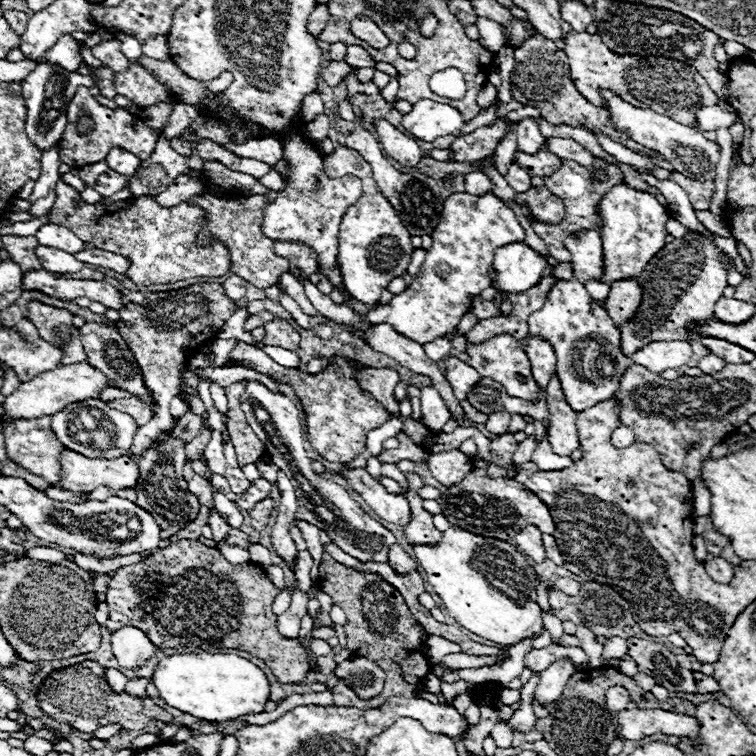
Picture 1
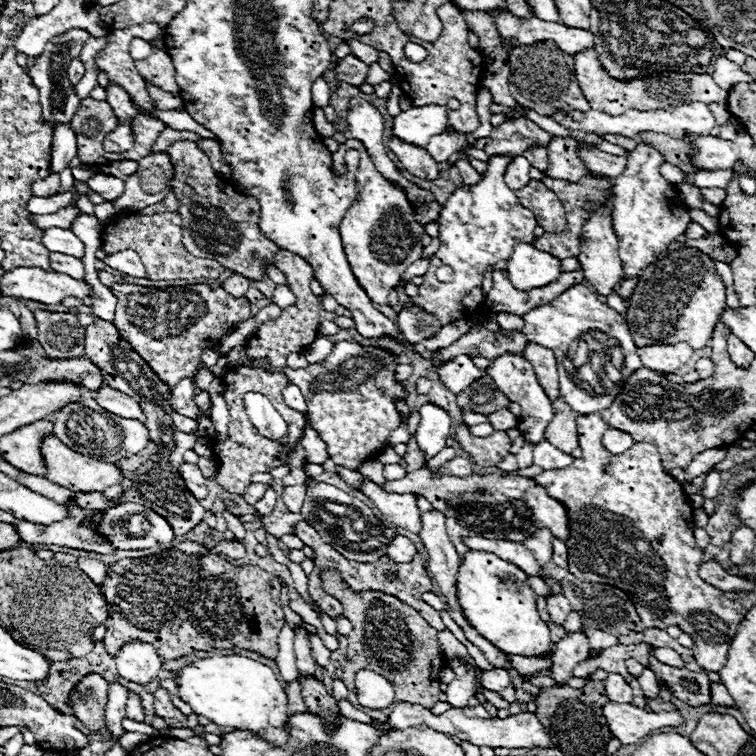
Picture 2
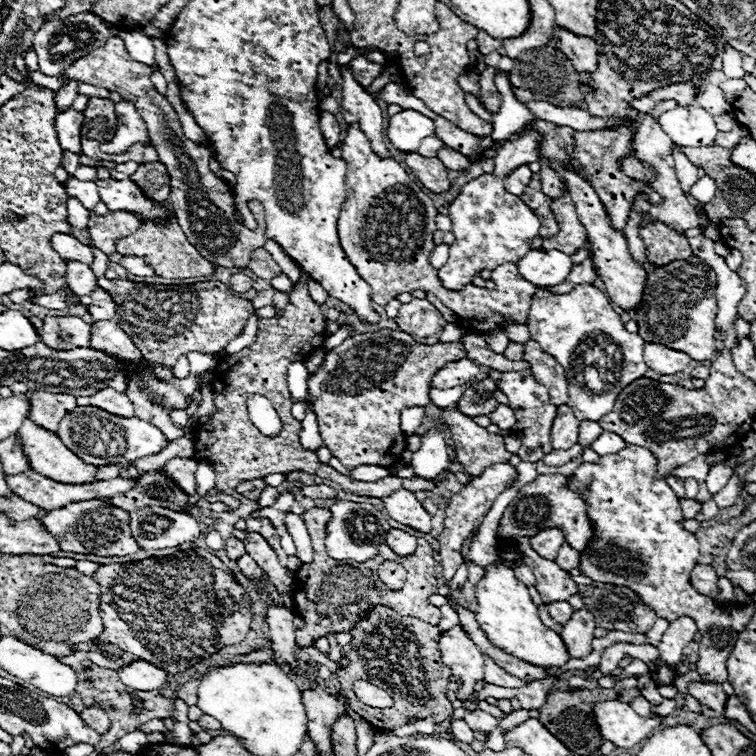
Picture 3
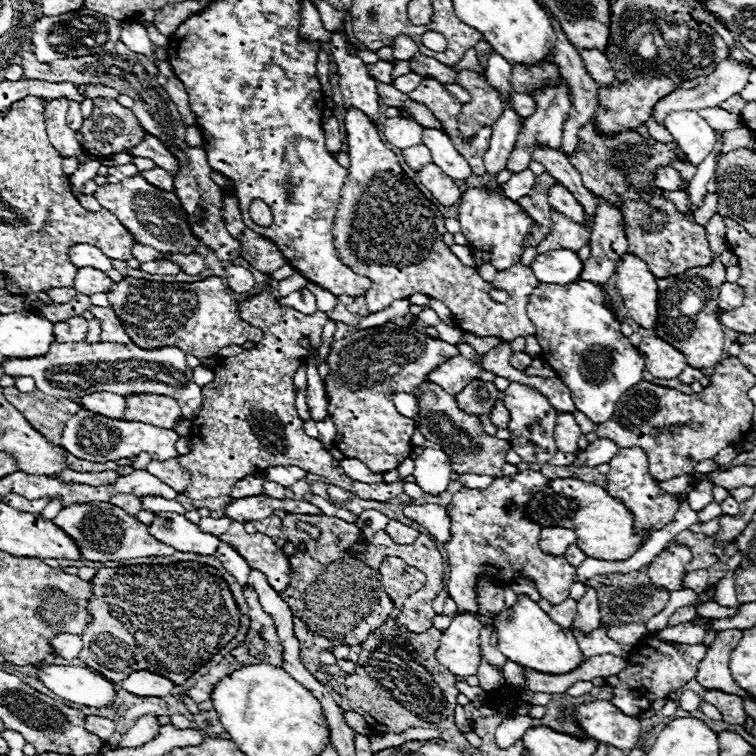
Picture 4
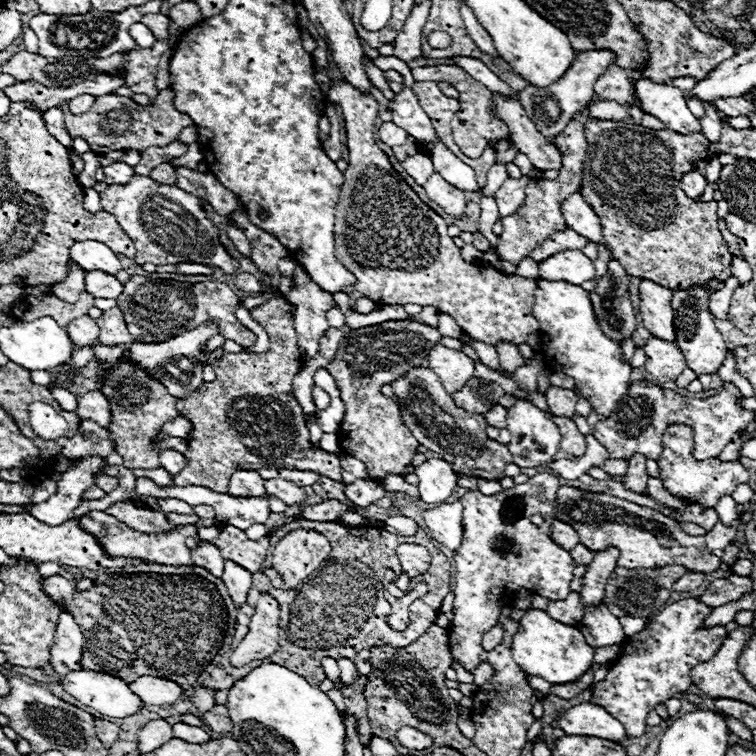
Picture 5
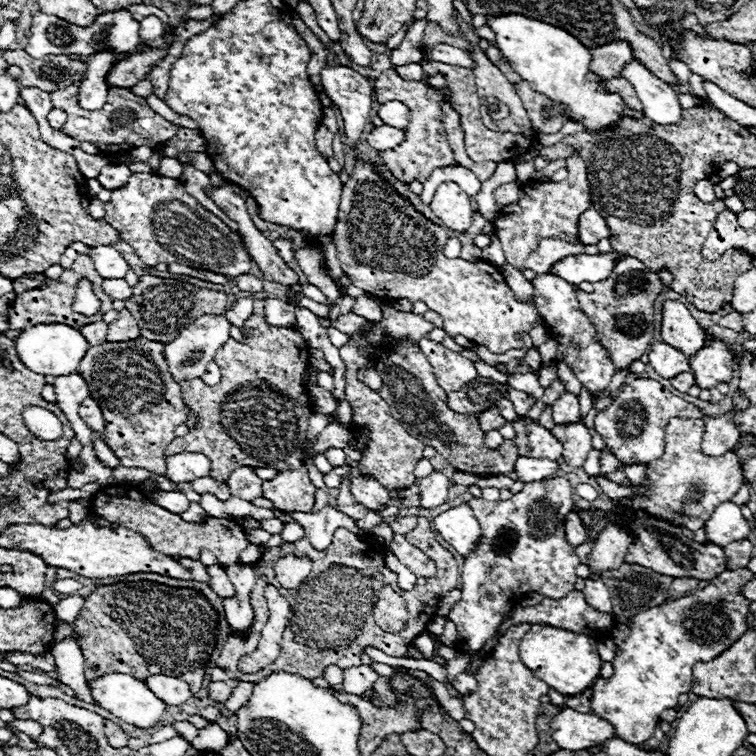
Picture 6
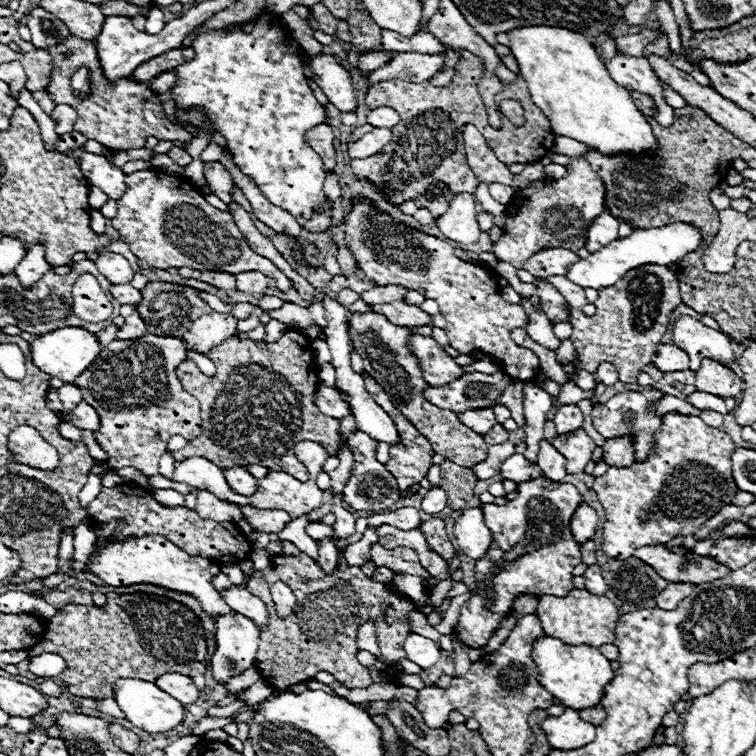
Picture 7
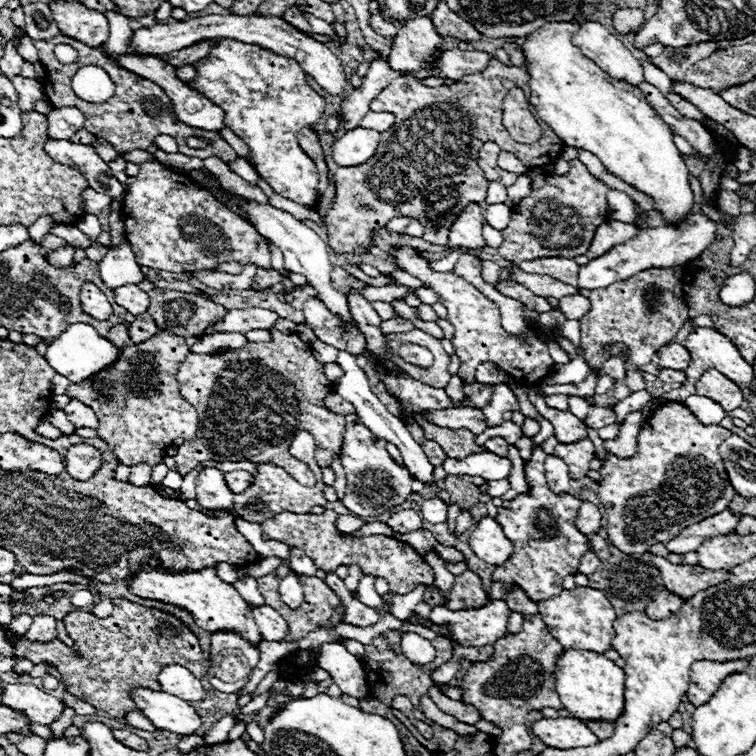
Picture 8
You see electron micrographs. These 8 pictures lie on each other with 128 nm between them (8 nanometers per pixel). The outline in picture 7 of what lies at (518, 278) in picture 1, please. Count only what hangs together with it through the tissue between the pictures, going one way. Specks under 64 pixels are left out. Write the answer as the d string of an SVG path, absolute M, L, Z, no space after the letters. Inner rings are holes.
M672 222L662 228L648 228L648 230L634 230L630 236L622 240L614 240L612 244L604 246L600 252L590 254L586 260L578 260L568 270L568 280L582 288L606 288L616 284L624 278L626 272L646 266L646 264L658 264L658 266L674 266L678 264L688 252L696 252L702 244L702 234L692 224L686 222Z

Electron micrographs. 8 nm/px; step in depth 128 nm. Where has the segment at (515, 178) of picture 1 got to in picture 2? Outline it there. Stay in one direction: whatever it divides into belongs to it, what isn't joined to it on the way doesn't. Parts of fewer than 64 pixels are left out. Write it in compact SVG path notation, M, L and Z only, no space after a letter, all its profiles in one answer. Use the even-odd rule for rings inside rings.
M514 156L504 174L504 182L508 184L508 188L512 188L516 192L516 190L528 186L528 182L530 182L528 170L530 168L532 168L532 164L524 156Z

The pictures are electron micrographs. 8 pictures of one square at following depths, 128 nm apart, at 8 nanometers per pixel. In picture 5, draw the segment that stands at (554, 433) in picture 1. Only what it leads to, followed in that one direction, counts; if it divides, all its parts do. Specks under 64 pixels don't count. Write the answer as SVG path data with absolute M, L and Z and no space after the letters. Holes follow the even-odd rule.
M552 416L552 419L554 424L558 426L558 430L560 430L560 436L562 436L560 448L562 448L566 454L574 456L574 458L582 456L582 454L586 452L586 438L584 438L584 434L578 430L578 426L574 424L574 420L556 418L556 416Z

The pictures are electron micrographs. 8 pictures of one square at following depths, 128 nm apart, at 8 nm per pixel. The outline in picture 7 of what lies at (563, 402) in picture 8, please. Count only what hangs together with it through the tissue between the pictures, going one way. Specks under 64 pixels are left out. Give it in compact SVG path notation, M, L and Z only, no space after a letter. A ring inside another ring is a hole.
M522 382L524 388L524 416L526 420L524 440L528 460L538 458L540 441L544 438L544 418L546 412L552 408L552 396L546 390L536 388L532 382ZM536 478L530 482L518 484L518 496L514 500L506 502L504 506L498 506L498 504L480 506L480 508L484 508L484 522L488 524L494 540L488 550L490 560L480 560L476 564L476 580L478 580L478 584L482 584L482 592L478 592L478 596L474 596L472 600L468 600L462 606L458 624L454 628L456 636L462 644L466 644L470 648L482 648L494 636L502 618L510 614L510 606L516 596L520 596L524 592L530 592L534 596L542 596L542 594L566 596L574 588L572 570L574 570L574 566L578 566L582 562L582 554L580 554L580 544L574 540L574 536L570 532L570 520L572 520L572 514L576 512L576 508L580 506L580 502L582 502L582 494L578 492L576 486L564 484L564 482L556 484L546 478Z

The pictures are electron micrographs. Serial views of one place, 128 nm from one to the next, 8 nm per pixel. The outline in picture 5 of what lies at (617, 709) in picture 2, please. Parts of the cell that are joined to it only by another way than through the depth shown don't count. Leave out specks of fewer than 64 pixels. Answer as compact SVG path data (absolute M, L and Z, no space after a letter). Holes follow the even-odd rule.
M590 702L566 710L558 718L558 728L562 728L566 736L596 736L616 742L626 740L624 726L614 716L604 712L604 708Z

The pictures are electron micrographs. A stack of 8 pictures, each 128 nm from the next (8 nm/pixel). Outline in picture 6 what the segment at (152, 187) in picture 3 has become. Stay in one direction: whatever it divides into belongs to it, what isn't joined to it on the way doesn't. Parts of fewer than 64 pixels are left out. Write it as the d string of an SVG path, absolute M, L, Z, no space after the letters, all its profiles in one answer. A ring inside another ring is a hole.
M162 158L160 166L158 166L158 174L160 176L182 176L182 164L176 158Z

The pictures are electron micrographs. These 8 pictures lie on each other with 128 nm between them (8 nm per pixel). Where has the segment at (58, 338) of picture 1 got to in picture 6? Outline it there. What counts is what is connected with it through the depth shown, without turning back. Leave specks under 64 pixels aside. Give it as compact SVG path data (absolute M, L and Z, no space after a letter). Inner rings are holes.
M106 322L88 324L88 326L80 328L80 332L84 332L84 338L88 340L88 344L92 344L92 346L100 346L100 344L104 344L104 342L106 342L108 324L106 324Z

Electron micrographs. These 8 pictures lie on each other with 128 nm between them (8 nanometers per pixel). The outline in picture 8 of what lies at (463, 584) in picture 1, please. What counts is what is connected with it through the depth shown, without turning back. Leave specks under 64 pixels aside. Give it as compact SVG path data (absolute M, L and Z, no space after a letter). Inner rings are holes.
M566 650L558 660L556 672L556 692L564 708L584 722L616 722L624 712L624 682L626 674L620 666L596 652L584 650Z

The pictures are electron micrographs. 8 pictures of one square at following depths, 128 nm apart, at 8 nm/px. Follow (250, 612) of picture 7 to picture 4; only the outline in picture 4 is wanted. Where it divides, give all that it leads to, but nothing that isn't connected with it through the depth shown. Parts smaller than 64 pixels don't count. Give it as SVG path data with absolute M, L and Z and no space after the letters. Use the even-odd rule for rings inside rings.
M162 512L158 516L160 518L148 528L148 532L152 532L152 536L158 536L160 542L174 546L180 552L194 552L204 556L216 554L220 538L200 532L200 528L190 524L184 514Z

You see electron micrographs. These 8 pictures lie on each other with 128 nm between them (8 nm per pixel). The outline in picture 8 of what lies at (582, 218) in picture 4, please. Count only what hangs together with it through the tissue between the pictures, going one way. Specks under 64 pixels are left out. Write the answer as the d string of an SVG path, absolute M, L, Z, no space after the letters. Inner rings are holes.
M608 220L608 224L604 224L596 230L596 240L592 240L586 256L590 260L594 260L594 258L606 254L616 244L624 244L634 236L636 236L636 226L626 224L626 222L618 222L618 220Z

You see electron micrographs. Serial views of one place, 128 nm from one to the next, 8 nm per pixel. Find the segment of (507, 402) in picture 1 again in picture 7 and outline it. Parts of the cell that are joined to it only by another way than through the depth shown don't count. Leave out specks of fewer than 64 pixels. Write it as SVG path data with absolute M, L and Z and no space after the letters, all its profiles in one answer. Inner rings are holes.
M470 372L444 388L428 386L424 390L424 398L432 400L432 404L436 404L438 408L452 412L488 408L500 396L500 392L506 390L508 384L512 384L512 380L506 378L502 372L496 372L492 376Z

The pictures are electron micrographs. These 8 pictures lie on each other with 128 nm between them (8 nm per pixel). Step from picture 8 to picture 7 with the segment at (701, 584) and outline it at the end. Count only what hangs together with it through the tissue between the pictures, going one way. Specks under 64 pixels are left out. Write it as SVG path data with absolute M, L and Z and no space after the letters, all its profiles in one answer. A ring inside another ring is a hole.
M644 546L634 552L636 558L644 560L656 572L676 584L694 584L700 586L704 582L712 582L716 578L726 576L730 570L722 564L716 564L708 558L692 554L692 550L684 550L680 546L676 548L664 548L664 546Z

